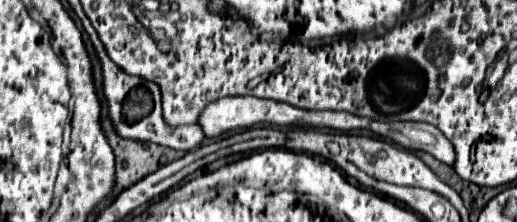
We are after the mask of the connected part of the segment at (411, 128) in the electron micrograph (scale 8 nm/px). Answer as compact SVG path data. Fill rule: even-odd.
M369 122L369 130L377 136L385 136L407 150L423 150L433 154L439 162L453 166L455 150L443 132L425 122Z

